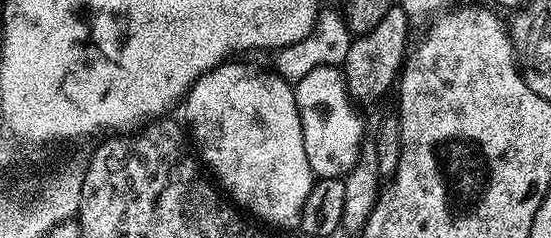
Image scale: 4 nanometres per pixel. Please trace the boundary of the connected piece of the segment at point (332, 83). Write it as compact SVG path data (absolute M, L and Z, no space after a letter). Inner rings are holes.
M331 65L316 67L296 82L295 92L303 127L303 151L307 151L307 163L311 163L314 178L344 178L351 171L363 140L361 121L345 88L344 72Z

